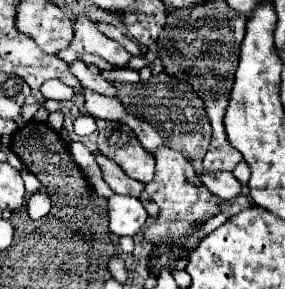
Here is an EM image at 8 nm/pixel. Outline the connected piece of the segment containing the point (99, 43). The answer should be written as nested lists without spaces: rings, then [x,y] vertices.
[[[77,16],[75,18],[75,38],[71,46],[63,50],[63,54],[57,54],[57,56],[63,58],[65,62],[77,62],[79,56],[83,54],[97,54],[105,58],[107,62],[111,62],[115,68],[125,68],[125,64],[131,58],[125,52],[125,48],[119,42],[107,38],[93,20],[89,20],[87,16]]]

